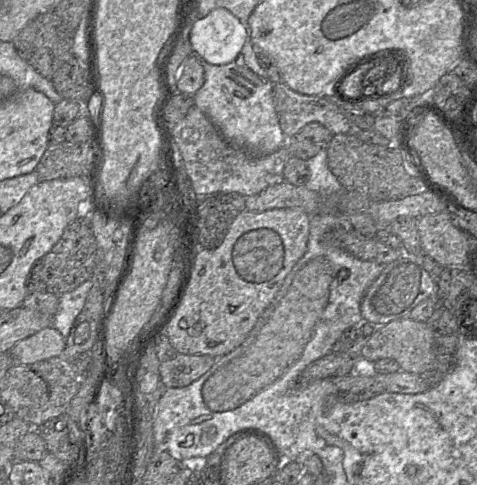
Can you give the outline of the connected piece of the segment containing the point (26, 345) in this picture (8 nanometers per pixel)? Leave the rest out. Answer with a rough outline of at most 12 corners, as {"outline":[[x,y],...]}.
{"outline":[[52,326],[16,343],[14,365],[61,356],[66,339]]}

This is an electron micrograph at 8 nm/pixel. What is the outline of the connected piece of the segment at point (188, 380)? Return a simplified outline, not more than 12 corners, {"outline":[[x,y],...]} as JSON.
{"outline":[[176,354],[160,363],[166,389],[186,387],[214,362]]}

